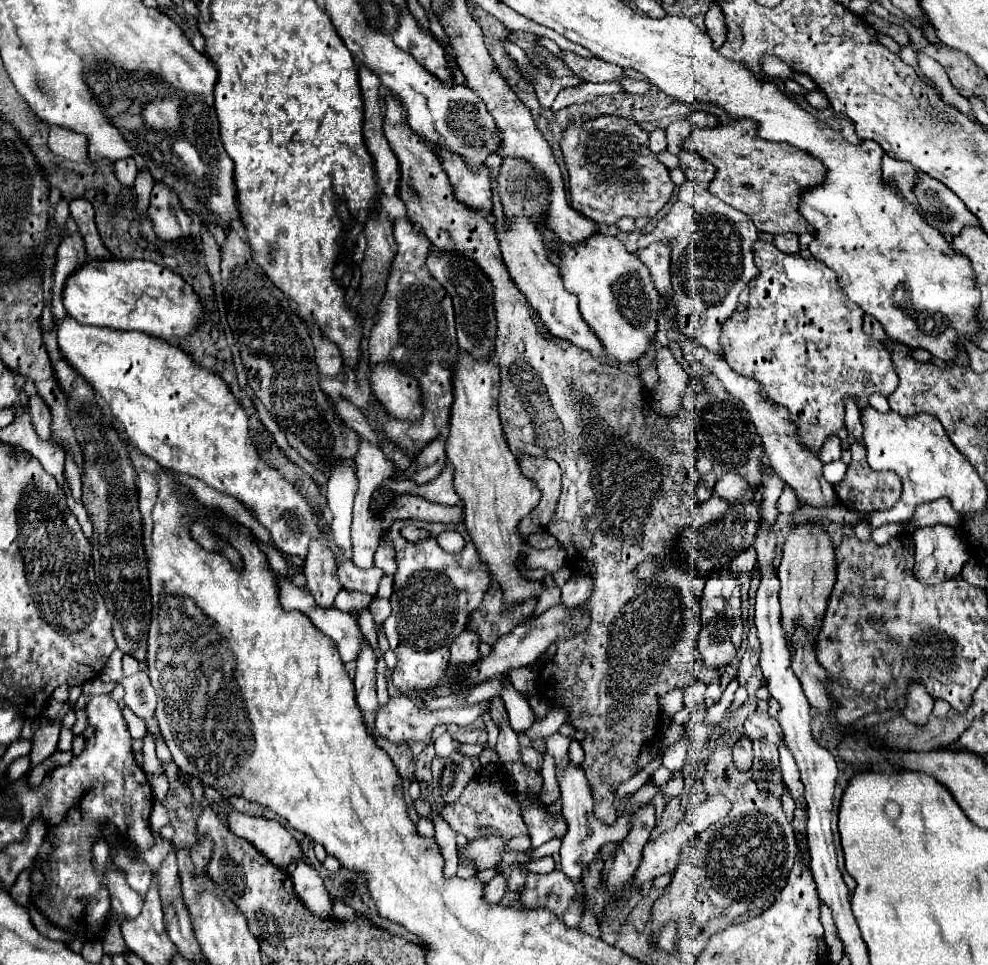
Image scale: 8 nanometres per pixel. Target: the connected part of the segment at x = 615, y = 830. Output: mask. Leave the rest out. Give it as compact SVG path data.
M558 733L546 737L546 753L554 755L556 759L556 771L558 771L558 783L560 783L560 791L562 791L562 813L564 813L564 819L568 823L568 831L562 839L562 847L560 847L560 865L562 865L562 871L572 879L572 881L578 881L580 879L580 873L584 871L584 867L596 857L596 853L600 851L602 845L606 843L614 843L620 839L624 841L628 831L622 829L620 825L604 825L600 823L596 817L594 817L593 806L594 801L592 799L592 793L584 773L580 767L570 767L566 763L566 753L568 753L568 745L570 745L570 739L568 737L562 737Z

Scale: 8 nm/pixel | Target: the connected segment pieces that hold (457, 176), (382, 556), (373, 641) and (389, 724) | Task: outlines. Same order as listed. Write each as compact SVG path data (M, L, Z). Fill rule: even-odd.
M440 151L440 159L444 165L444 171L452 181L456 197L476 209L492 211L488 167L482 165L478 171L470 171L460 157L444 151Z
M386 531L380 533L380 543L378 543L378 549L374 553L374 565L378 569L382 569L386 575L394 575L396 573L396 559L394 559L396 551L394 551L394 545L392 541L388 541L386 537Z
M366 607L366 609L361 611L358 623L363 635L368 639L369 644L373 648L375 655L379 660L382 657L382 654L378 645L376 626L369 607Z
M390 697L388 705L378 709L376 713L376 729L378 735L386 741L400 743L400 741L424 741L438 725L442 723L455 723L460 726L472 725L476 719L480 719L484 713L492 709L492 701L482 701L470 707L458 707L458 709L420 709L414 701L404 701L404 697Z

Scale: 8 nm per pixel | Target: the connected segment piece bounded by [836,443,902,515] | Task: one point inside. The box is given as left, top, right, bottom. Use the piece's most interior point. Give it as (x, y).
(863, 490)

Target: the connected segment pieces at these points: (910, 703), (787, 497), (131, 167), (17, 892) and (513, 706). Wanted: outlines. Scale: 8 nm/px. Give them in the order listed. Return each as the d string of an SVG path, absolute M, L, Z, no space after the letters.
M910 679L908 681L908 691L906 691L906 707L904 707L904 717L912 721L914 725L924 725L928 715L932 713L934 699L928 695L924 685L920 681Z
M786 485L784 493L780 495L780 513L784 513L784 511L794 511L794 509L798 509L798 505L800 505L800 499L796 497L794 489L792 489L790 485Z
M126 158L115 163L115 175L126 189L133 189L138 171L133 158Z
M26 869L26 873L18 875L14 887L10 889L10 895L12 895L12 899L14 899L18 905L28 907L28 905L30 905L28 893L30 893L30 881L28 881L28 869Z
M510 685L504 687L502 691L502 701L504 701L504 707L508 711L508 717L510 717L510 727L514 731L528 731L532 725L534 725L534 713L532 713L532 707L528 705L528 701Z

